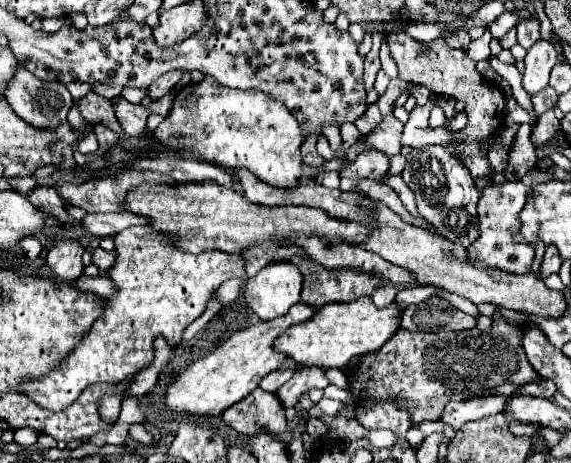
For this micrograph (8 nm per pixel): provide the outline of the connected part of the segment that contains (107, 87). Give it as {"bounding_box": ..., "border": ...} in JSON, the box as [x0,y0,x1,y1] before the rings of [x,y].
{"bounding_box":[92,83,123,99],"border":[[[97,83],[93,85],[92,90],[108,99],[112,99],[113,97],[120,96],[123,90],[123,87],[115,85],[115,84],[102,84]]]}

